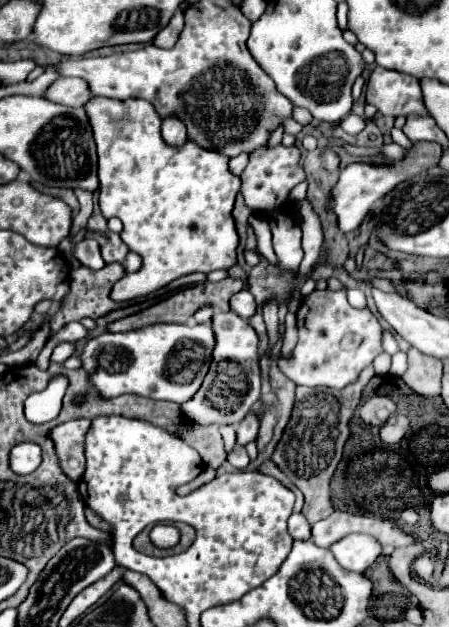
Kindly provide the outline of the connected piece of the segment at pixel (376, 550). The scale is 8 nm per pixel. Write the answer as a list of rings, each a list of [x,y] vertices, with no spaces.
[[[349,534],[333,544],[331,552],[343,568],[365,572],[381,556],[381,544],[367,534]]]

